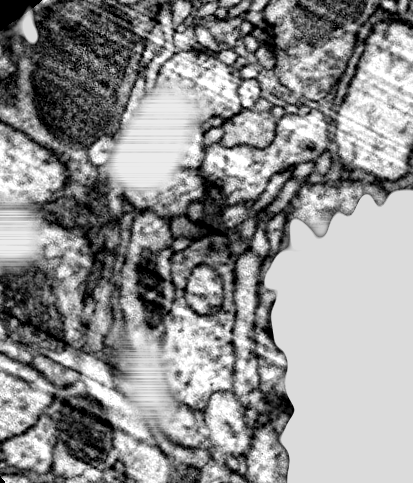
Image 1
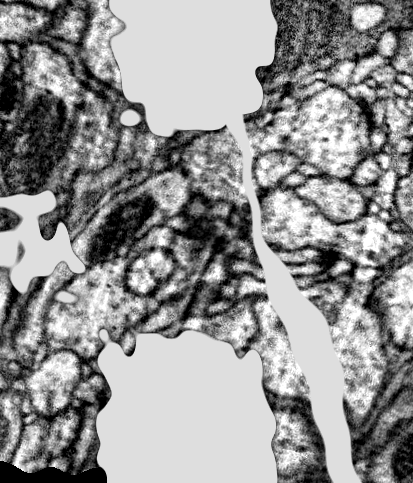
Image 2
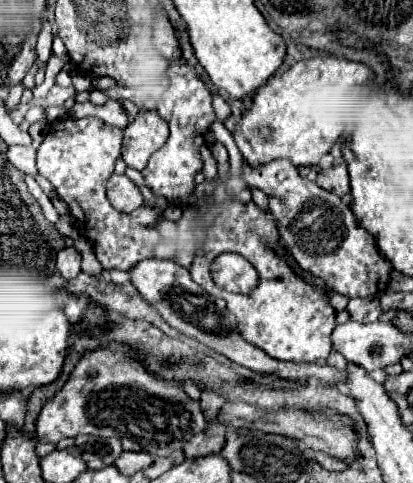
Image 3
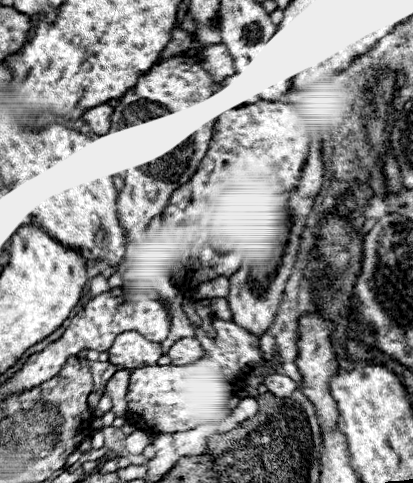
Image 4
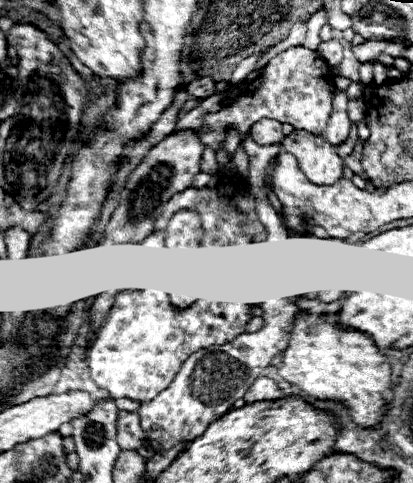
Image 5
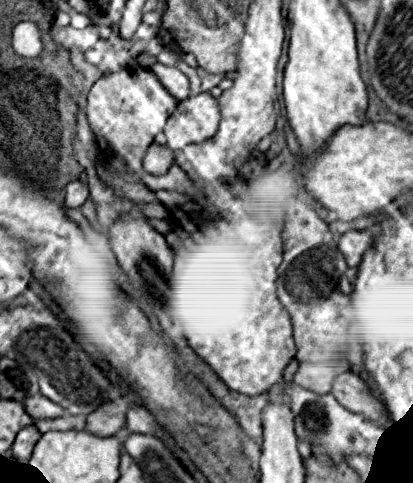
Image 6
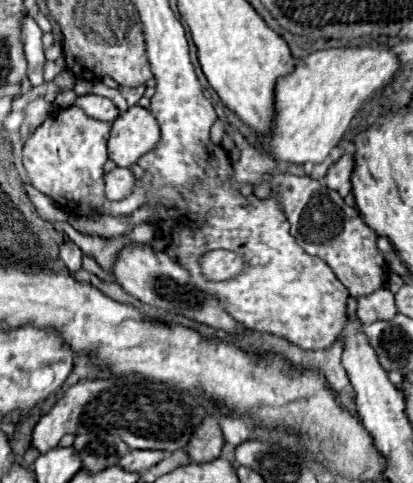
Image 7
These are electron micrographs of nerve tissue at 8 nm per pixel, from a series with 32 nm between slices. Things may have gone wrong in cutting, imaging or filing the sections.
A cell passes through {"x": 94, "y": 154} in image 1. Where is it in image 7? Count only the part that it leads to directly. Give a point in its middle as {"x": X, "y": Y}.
{"x": 71, "y": 254}

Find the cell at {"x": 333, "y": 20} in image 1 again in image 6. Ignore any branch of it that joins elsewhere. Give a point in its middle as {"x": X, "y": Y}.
{"x": 207, "y": 14}

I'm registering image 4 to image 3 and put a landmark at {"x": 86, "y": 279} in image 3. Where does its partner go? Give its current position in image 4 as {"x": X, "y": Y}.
{"x": 286, "y": 366}

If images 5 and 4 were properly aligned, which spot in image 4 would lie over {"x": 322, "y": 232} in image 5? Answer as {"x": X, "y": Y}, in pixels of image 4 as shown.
{"x": 112, "y": 293}

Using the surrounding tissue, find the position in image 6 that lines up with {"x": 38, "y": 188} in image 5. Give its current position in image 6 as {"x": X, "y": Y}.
{"x": 107, "y": 379}

